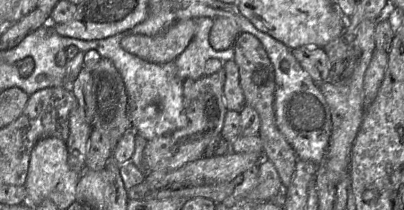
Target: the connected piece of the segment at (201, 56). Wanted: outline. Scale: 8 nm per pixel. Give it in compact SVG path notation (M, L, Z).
M200 17L195 19L196 32L194 37L176 59L176 73L183 81L185 79L199 79L203 77L204 66L208 59L216 58L223 63L233 60L235 56L234 46L226 50L215 50L210 42L209 35L214 19L210 17Z

